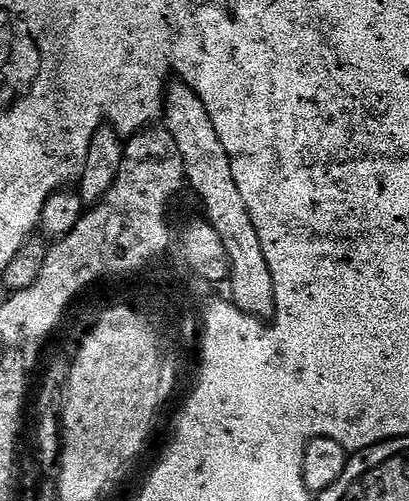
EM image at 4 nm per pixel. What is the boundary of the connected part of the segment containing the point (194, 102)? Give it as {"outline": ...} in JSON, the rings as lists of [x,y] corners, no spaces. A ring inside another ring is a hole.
{"outline":[[[176,83],[171,86],[170,100],[166,105],[166,128],[172,133],[174,141],[182,153],[187,184],[200,196],[200,201],[204,204],[203,216],[221,236],[226,255],[229,256],[230,286],[232,285],[231,304],[235,308],[237,305],[244,312],[241,314],[248,319],[275,318],[274,279],[270,275],[270,263],[266,263],[266,255],[262,251],[262,239],[258,239],[254,219],[250,219],[250,211],[246,211],[242,191],[238,191],[238,183],[234,183],[234,171],[230,171],[230,159],[226,147],[222,147],[222,139],[218,139],[218,131],[214,131],[214,119],[210,119],[210,111],[206,111],[206,103],[202,103],[200,96],[188,85]]]}

